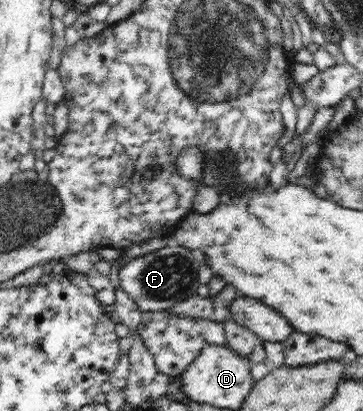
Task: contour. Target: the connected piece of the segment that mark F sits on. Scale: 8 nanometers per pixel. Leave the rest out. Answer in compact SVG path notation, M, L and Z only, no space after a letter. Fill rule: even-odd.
M171 243L145 256L129 259L119 270L120 286L136 301L142 313L171 309L180 301L198 296L202 254L196 248L184 248Z

